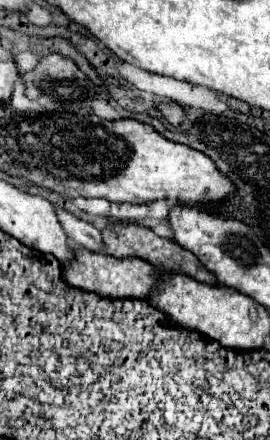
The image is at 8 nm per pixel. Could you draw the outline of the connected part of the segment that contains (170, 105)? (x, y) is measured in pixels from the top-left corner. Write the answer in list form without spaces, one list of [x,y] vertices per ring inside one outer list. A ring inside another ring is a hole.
[[[162,101],[162,103],[156,103],[156,109],[166,117],[166,121],[168,121],[172,127],[182,125],[184,119],[186,119],[186,109],[184,109],[180,103]]]

